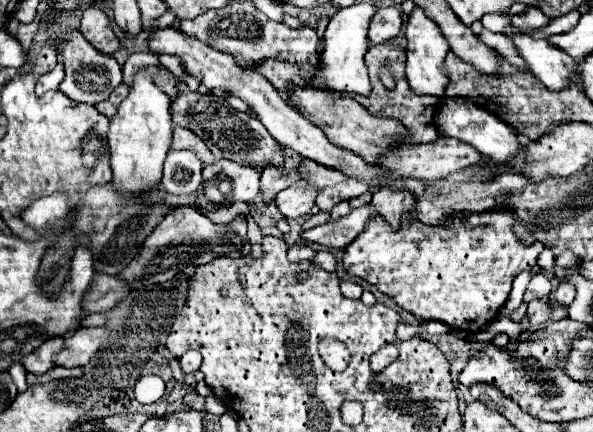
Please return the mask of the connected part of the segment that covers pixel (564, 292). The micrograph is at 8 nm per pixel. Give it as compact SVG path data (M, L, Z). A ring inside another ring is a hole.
M562 282L554 294L550 294L550 302L556 306L570 306L576 296L576 290L570 282Z

